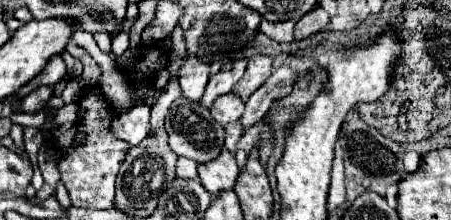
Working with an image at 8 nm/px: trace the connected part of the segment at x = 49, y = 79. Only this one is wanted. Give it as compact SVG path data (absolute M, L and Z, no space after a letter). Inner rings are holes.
M59 54L59 56L53 56L53 58L47 62L45 70L43 70L39 76L35 76L29 84L25 84L17 94L23 98L23 96L27 96L33 88L53 86L53 84L57 84L65 74L67 74L67 68L65 68L65 62L63 62L61 54Z

